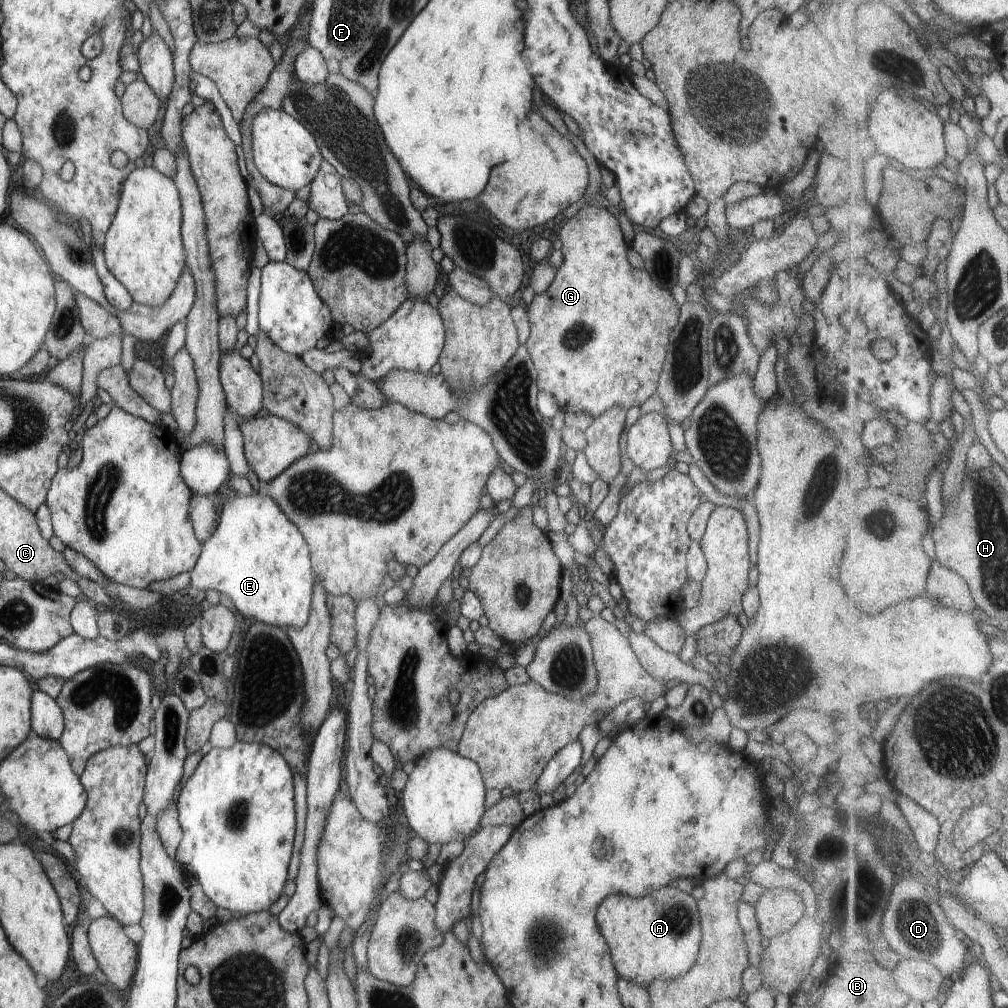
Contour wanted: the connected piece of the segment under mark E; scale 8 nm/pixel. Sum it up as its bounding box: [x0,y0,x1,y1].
[189,490,315,629]

